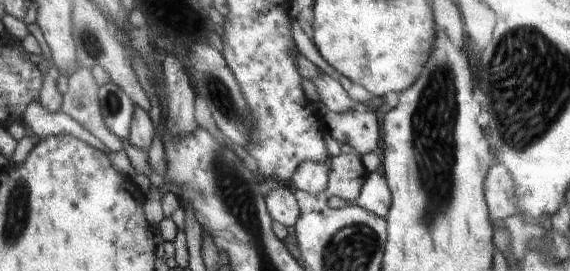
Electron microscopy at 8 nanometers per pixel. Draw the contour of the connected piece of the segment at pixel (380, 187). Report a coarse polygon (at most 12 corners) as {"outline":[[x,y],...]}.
{"outline":[[369,172],[357,203],[386,219],[391,191],[380,173]]}

